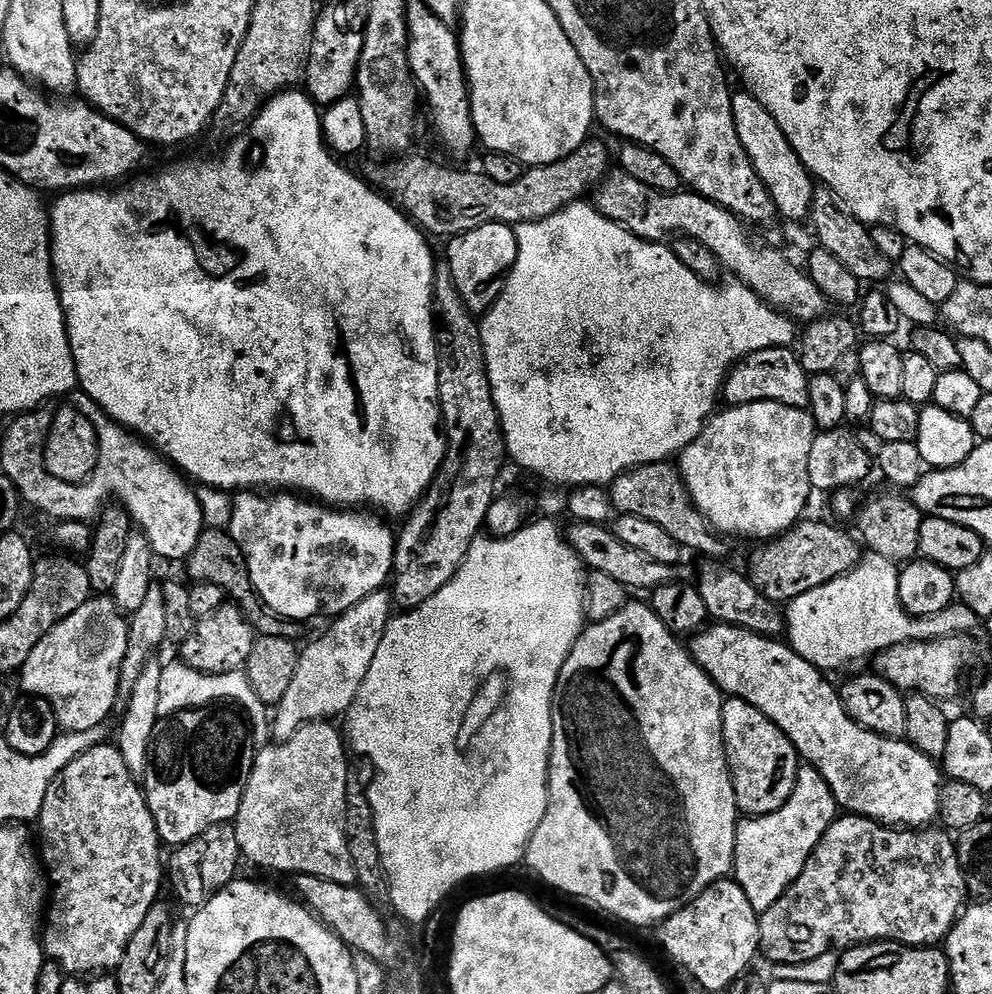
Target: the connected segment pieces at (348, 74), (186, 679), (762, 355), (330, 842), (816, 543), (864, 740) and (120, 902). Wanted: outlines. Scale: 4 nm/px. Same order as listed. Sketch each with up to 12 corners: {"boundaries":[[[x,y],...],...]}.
{"boundaries":[[[316,18],[303,83],[317,105],[353,91],[363,23]],[[162,667],[161,717],[236,700],[253,739],[271,739],[268,706],[243,671]],[[791,347],[758,350],[724,378],[728,406],[807,409],[809,373]],[[346,740],[255,753],[234,827],[252,864],[356,884]],[[801,519],[761,543],[748,579],[787,605],[846,574],[862,544]],[[716,622],[691,637],[845,813],[939,817],[942,772],[869,732],[783,639]],[[108,742],[46,790],[45,957],[120,967],[166,876]]]}

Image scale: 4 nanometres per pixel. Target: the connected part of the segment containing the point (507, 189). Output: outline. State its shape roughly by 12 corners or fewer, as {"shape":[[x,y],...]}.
{"shape":[[585,140],[509,184],[405,154],[363,175],[425,233],[519,226],[610,171]]}

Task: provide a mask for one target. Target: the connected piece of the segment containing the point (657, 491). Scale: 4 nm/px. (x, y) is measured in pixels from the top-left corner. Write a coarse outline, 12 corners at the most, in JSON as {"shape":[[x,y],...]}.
{"shape":[[675,463],[639,464],[611,483],[619,515],[662,526],[681,549],[720,558]]}

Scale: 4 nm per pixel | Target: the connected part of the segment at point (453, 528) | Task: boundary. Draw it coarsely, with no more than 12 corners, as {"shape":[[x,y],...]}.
{"shape":[[436,269],[446,455],[396,536],[394,600],[463,566],[506,445],[488,361],[452,271]]}

